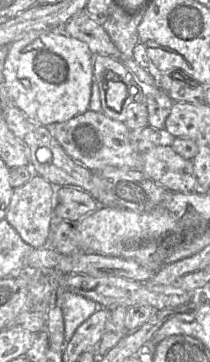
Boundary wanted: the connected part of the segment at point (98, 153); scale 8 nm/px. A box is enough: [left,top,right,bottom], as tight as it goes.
[46,110,143,171]

